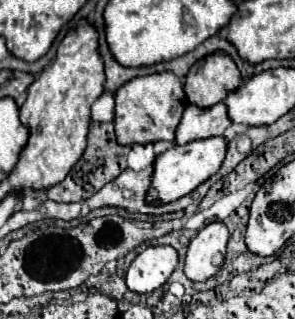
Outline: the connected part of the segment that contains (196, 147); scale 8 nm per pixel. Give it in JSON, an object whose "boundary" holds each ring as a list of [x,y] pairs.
{"boundary":[[[219,136],[219,138],[195,140],[195,142],[189,142],[187,146],[175,144],[171,150],[159,154],[155,158],[155,172],[151,176],[151,184],[147,190],[147,202],[151,206],[159,206],[159,204],[175,202],[187,194],[191,194],[199,184],[203,184],[209,176],[213,176],[219,170],[225,150],[227,150],[227,144]]]}

